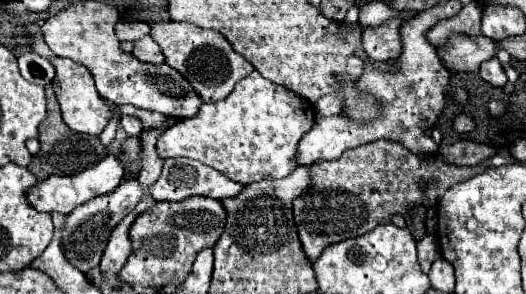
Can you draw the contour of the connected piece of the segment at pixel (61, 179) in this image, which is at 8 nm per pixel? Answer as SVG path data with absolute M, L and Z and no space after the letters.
M106 156L102 162L98 162L96 166L82 170L74 176L50 176L42 182L38 182L36 186L32 186L26 192L26 200L30 202L30 206L34 206L38 212L58 212L58 214L70 214L76 206L80 206L82 202L88 202L90 198L102 196L102 194L110 194L112 190L116 190L116 186L122 184L126 170L122 170L122 162L118 162L116 156Z

